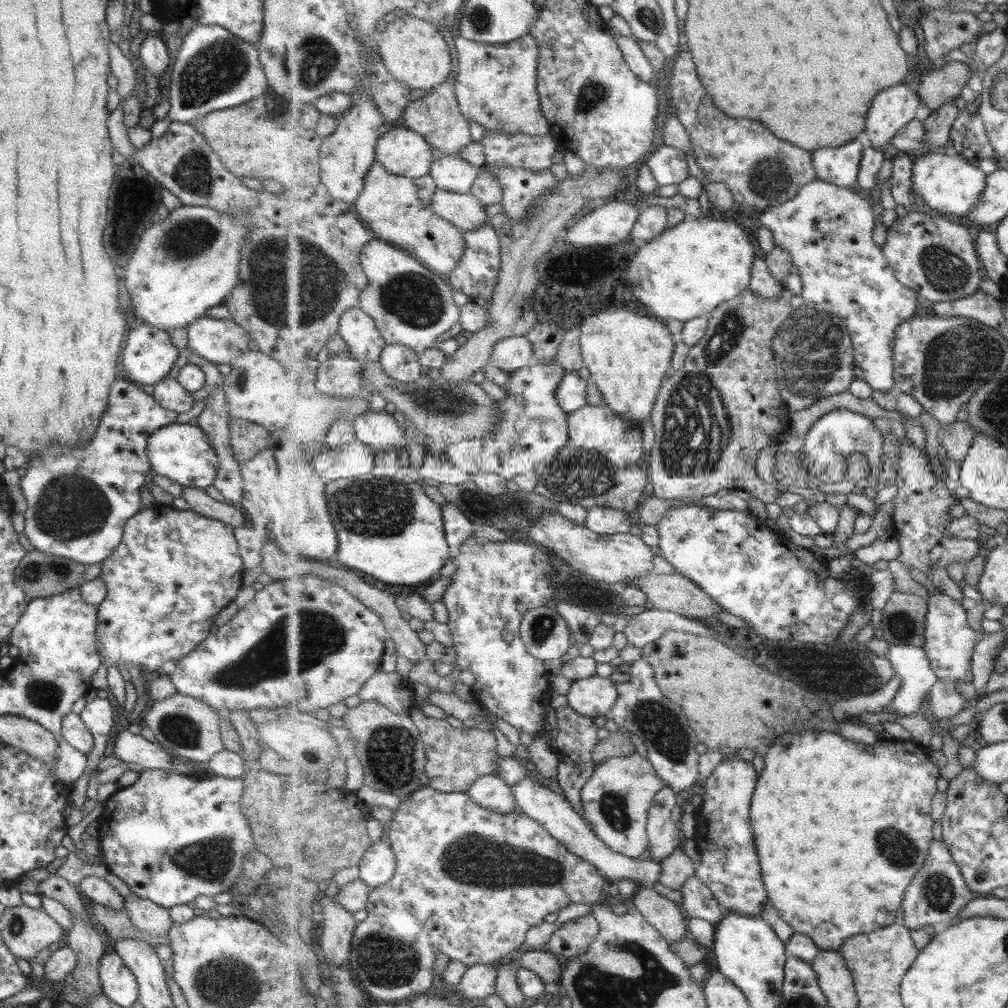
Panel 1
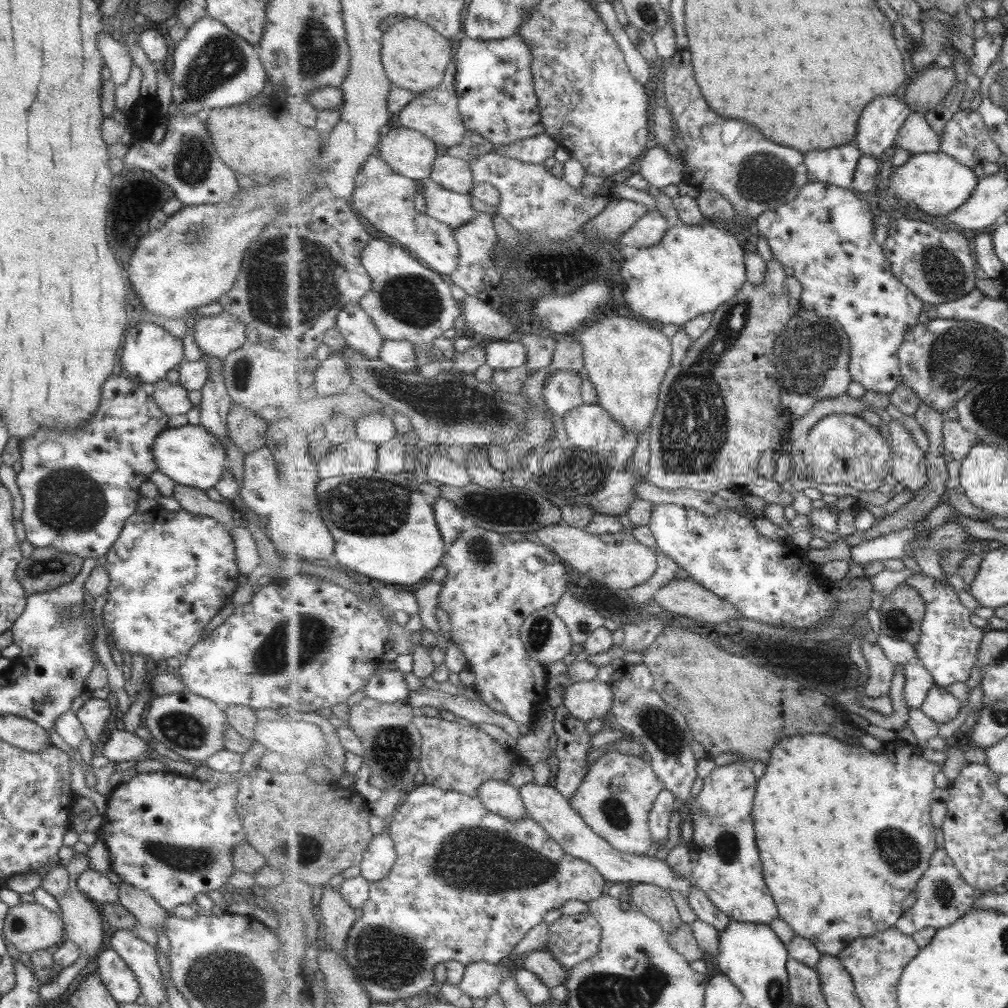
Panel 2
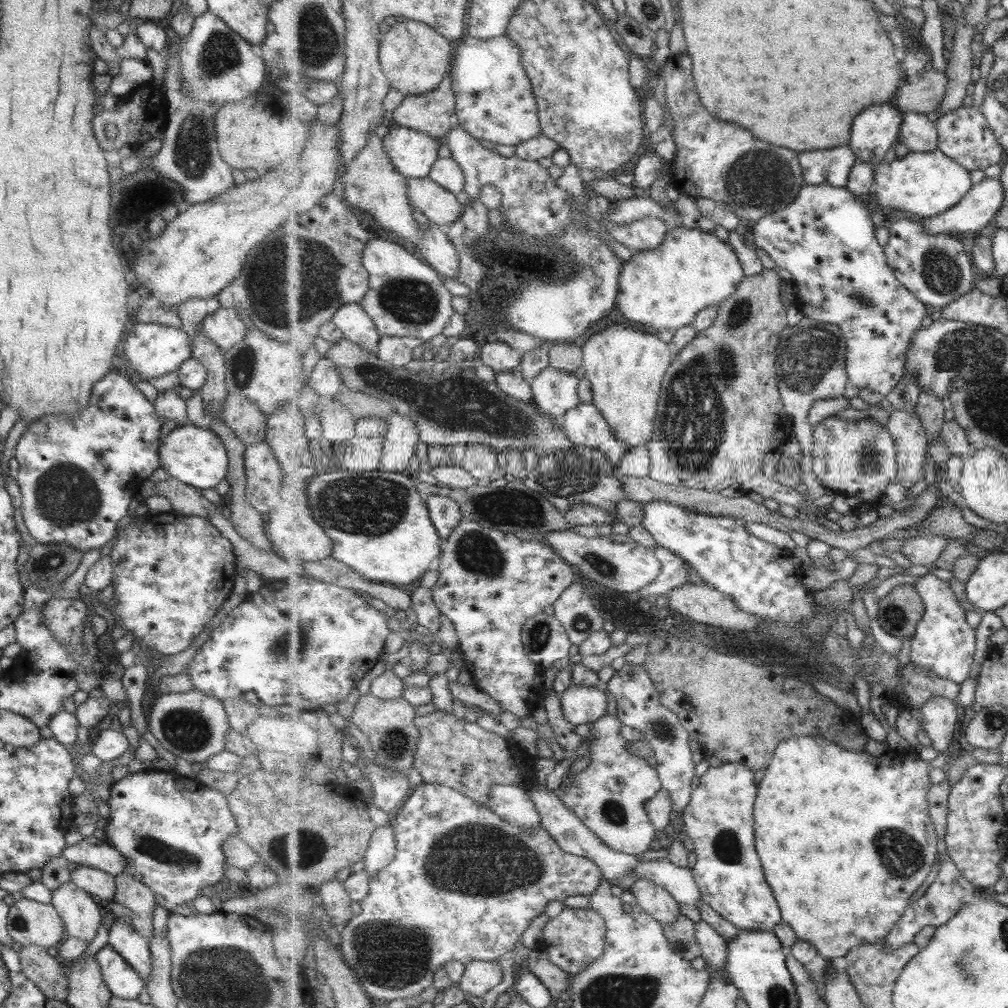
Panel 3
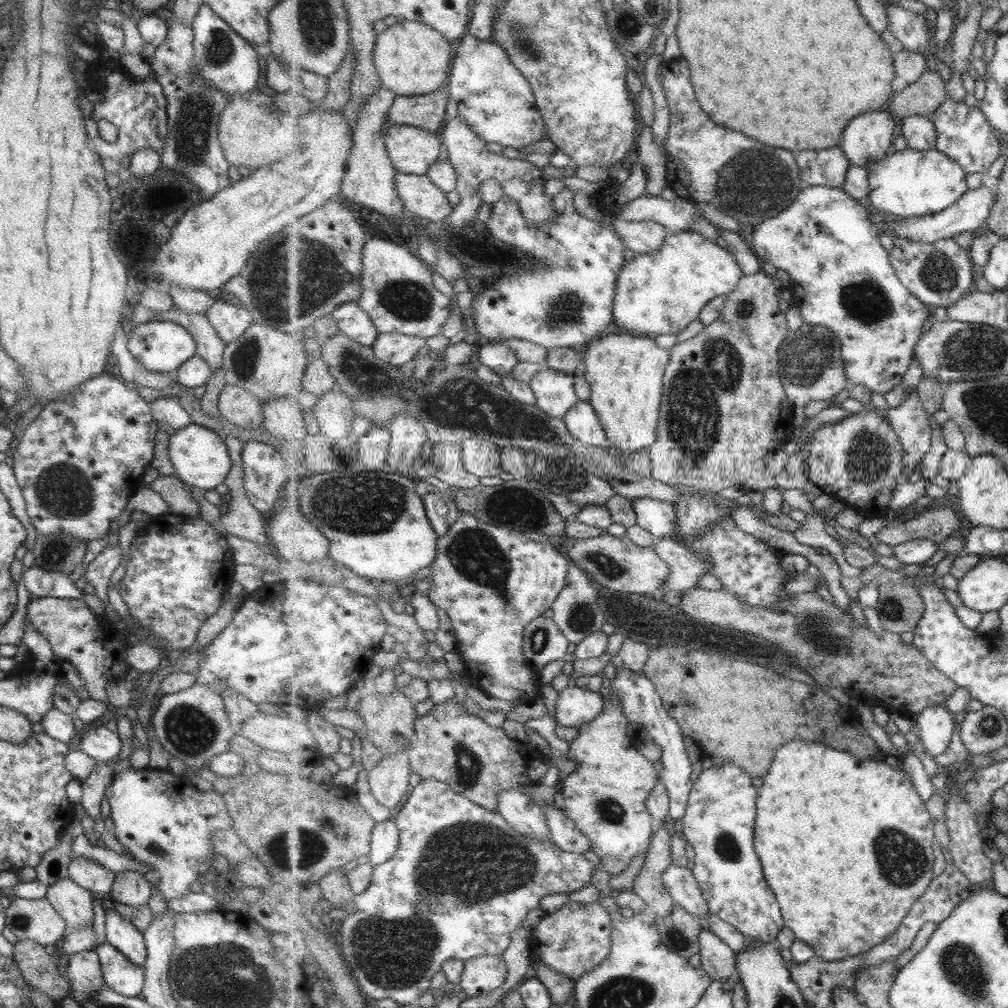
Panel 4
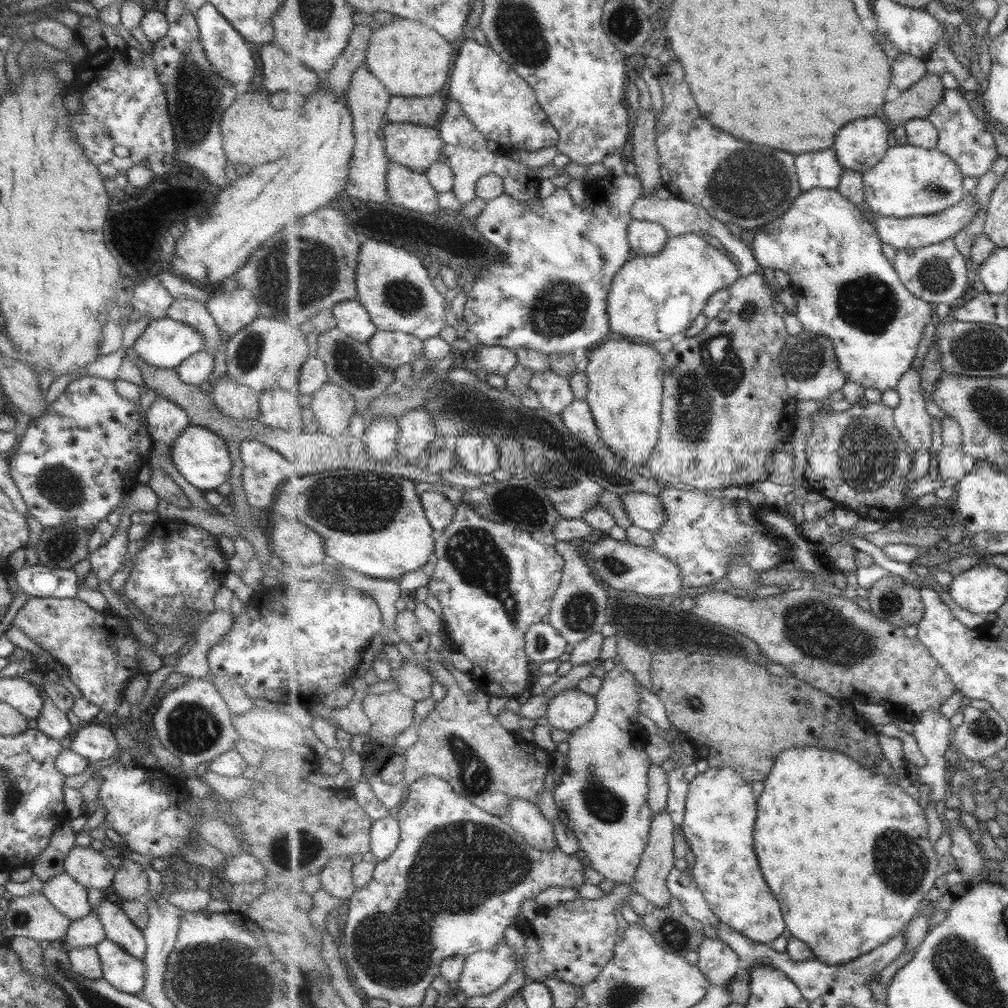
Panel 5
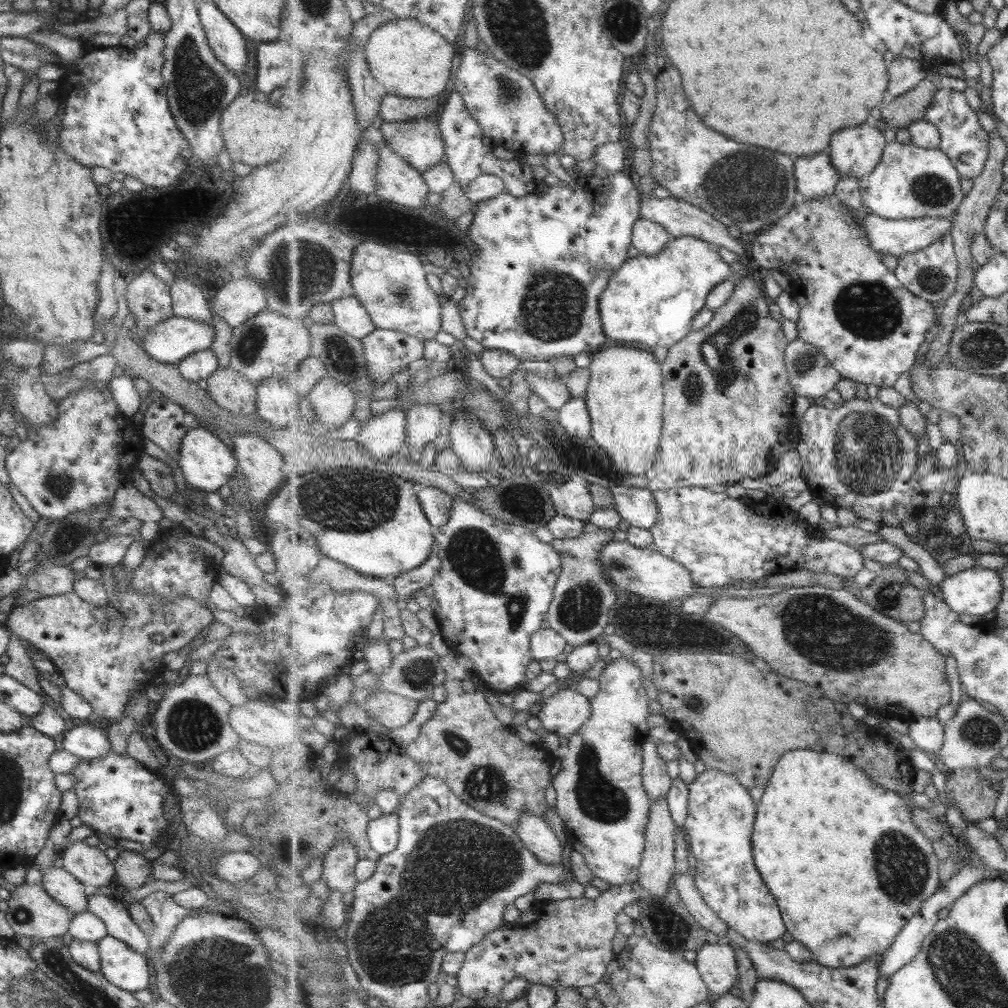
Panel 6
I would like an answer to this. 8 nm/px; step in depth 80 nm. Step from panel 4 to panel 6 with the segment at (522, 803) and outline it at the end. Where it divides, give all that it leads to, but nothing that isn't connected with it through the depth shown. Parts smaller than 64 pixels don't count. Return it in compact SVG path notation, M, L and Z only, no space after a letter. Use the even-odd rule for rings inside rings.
M524 812L518 822L517 832L543 864L558 864L563 860L563 844L544 818Z

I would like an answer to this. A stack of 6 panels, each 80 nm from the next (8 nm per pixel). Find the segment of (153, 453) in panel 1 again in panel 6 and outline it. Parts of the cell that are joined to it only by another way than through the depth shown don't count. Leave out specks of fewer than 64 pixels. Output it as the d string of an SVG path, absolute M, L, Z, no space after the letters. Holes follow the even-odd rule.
M204 426L186 429L186 433L180 442L180 457L178 466L185 479L185 483L191 487L208 492L216 492L217 488L227 484L235 468L236 460L229 448Z

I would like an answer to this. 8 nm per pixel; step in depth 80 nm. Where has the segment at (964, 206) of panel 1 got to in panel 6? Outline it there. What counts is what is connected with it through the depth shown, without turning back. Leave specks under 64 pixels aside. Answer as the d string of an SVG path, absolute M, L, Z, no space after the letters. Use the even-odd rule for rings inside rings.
M894 141L886 146L883 158L870 175L861 178L862 201L873 214L891 220L918 219L923 217L950 218L956 214L966 198L961 188L961 174L951 159L940 148L923 148L912 142L902 144Z

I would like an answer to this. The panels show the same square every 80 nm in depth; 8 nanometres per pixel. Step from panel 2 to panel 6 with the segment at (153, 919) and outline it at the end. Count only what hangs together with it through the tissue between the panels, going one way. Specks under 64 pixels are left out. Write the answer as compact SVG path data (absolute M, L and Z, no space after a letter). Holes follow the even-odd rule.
M118 848L119 856L114 861L114 875L117 878L117 887L131 893L132 889L137 889L148 882L150 874L147 868L147 860L139 853L125 851Z

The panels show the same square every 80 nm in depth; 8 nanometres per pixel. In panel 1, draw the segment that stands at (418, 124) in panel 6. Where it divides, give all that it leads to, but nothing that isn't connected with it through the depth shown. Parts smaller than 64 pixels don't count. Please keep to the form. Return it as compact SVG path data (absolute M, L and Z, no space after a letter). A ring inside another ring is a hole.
M391 126L378 142L378 161L391 173L409 178L430 174L437 153L430 142L405 126Z

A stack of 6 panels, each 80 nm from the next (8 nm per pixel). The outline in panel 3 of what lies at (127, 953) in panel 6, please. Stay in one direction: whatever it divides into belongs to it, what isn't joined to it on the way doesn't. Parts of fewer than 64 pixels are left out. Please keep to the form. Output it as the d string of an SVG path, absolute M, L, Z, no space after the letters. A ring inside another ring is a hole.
M109 945L100 948L95 954L108 991L121 1000L135 1000L143 990L144 980L127 964L123 957Z

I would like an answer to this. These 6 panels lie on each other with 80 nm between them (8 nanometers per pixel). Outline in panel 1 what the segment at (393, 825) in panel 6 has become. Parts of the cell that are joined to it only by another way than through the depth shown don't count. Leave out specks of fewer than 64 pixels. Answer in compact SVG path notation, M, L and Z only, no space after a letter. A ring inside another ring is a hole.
M377 841L367 850L360 865L361 879L370 888L388 883L396 875L398 858L390 842Z

